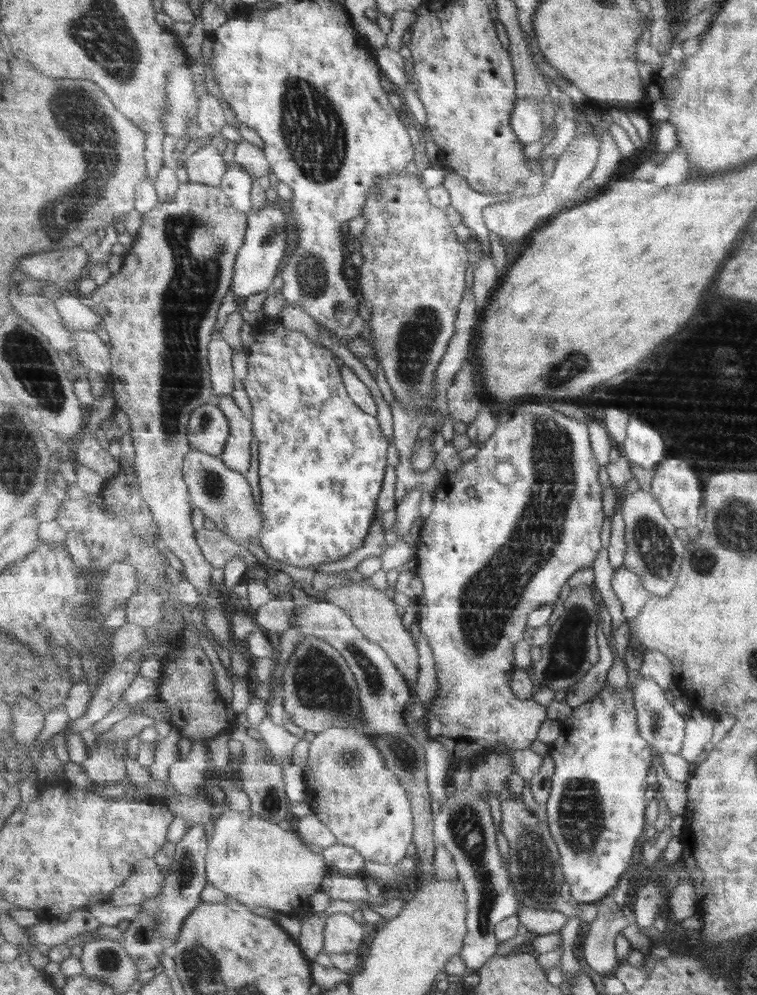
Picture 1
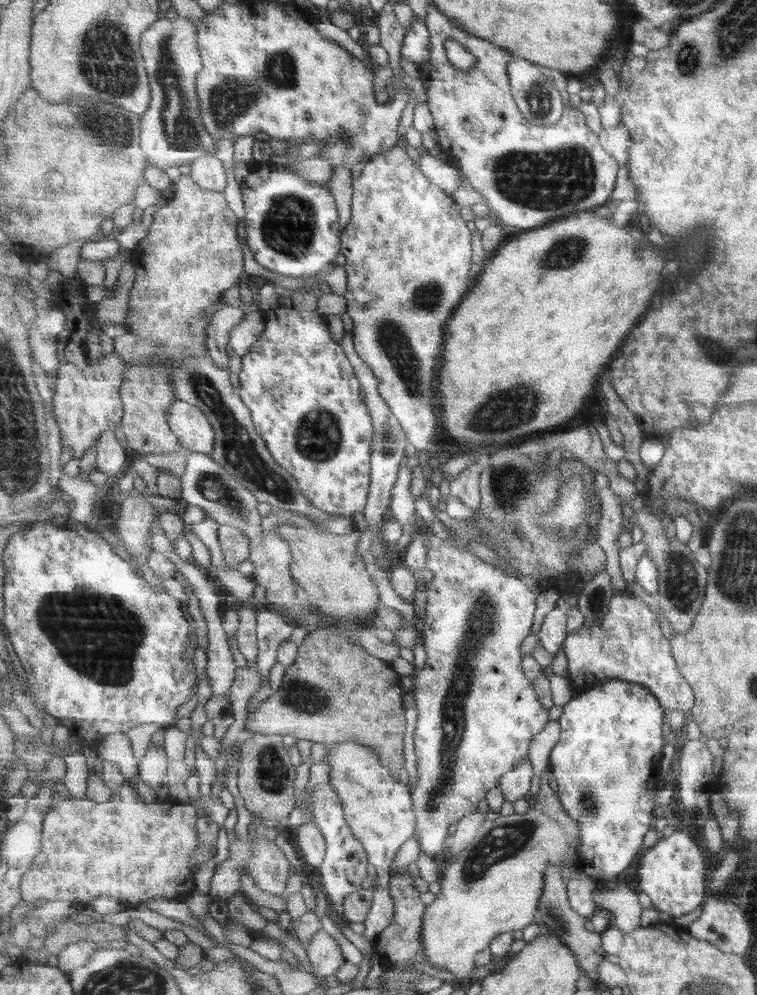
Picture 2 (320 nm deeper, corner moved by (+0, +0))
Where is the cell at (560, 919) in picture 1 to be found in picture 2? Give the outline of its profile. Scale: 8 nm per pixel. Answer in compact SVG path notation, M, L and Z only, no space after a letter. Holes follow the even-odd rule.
M580 869L572 872L570 879L566 883L569 890L571 906L586 919L590 919L599 909L595 902L595 890L601 887L593 877Z

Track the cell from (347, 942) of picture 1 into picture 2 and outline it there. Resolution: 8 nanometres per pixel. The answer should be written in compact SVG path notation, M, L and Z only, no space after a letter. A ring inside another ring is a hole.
M317 929L307 949L313 974L325 977L337 974L337 970L346 962L337 940L323 930Z

